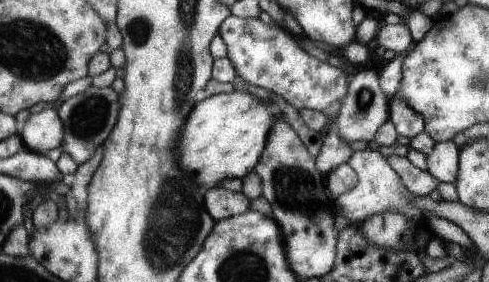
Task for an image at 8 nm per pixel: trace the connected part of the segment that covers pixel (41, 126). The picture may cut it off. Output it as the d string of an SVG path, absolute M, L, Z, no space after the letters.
M46 107L37 113L31 113L20 133L26 147L46 154L54 148L61 148L65 128L58 110Z

